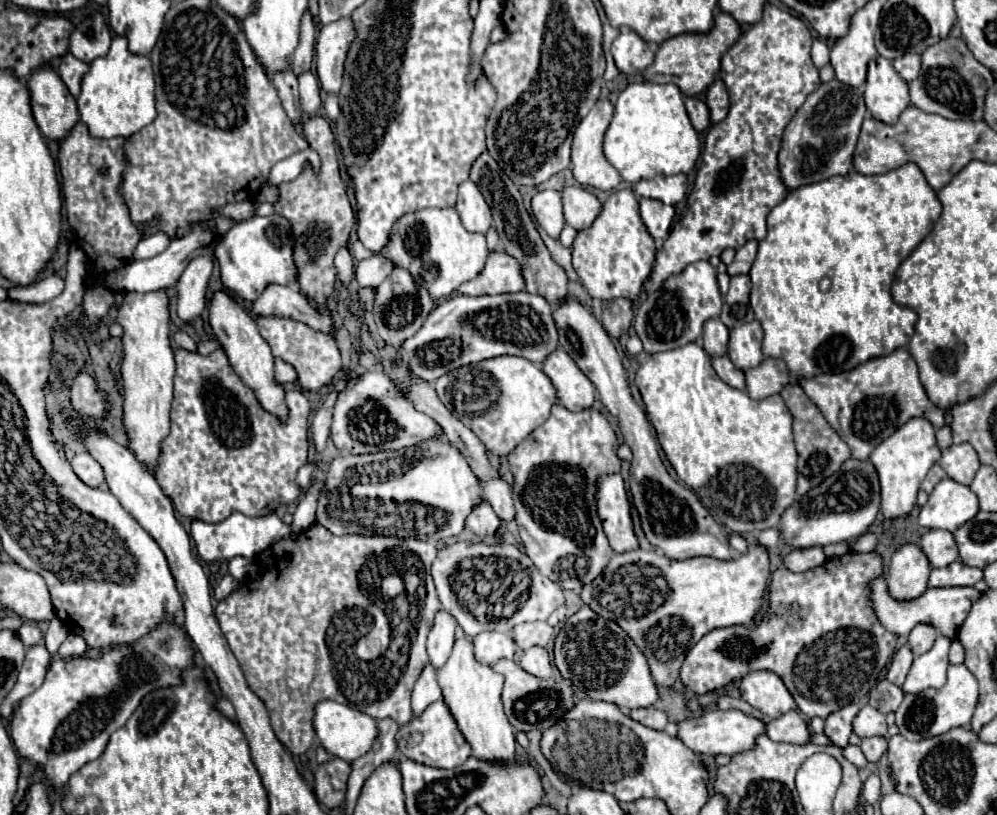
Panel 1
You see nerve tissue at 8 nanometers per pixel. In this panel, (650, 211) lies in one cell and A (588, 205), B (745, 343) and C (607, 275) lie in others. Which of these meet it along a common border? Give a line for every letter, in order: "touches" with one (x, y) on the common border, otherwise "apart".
A: apart
B: apart
C: touches (644, 224)

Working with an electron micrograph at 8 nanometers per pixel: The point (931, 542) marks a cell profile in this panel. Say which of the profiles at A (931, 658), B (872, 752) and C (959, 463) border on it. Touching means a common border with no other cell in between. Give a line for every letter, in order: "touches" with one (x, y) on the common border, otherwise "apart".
A: apart
B: apart
C: apart

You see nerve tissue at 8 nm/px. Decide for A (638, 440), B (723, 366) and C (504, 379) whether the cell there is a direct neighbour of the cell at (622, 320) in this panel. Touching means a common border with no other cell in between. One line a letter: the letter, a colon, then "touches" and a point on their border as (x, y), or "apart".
A: touches (606, 330)
B: apart
C: apart

